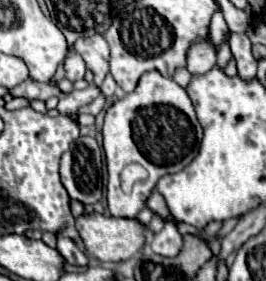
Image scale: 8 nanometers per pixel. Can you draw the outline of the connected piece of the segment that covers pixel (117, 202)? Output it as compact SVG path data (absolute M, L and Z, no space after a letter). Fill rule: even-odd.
M148 71L140 77L136 89L126 97L114 101L106 109L104 117L104 153L108 165L108 211L112 217L134 219L140 209L146 207L146 199L156 181L168 173L184 169L198 153L202 139L202 127L196 119L194 105L172 77L164 77L156 71ZM140 163L148 171L148 179L142 181L126 195L120 187L120 173L126 165Z

